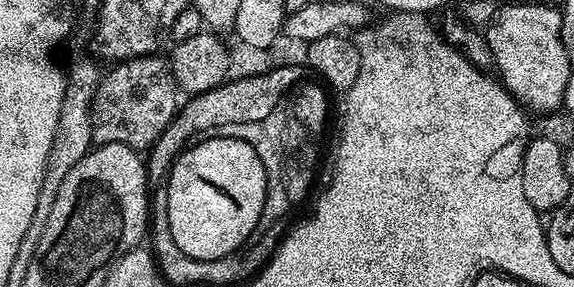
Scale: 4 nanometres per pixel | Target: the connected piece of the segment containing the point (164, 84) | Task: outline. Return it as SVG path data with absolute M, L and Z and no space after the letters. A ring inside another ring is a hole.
M157 56L120 60L100 79L92 101L92 140L96 144L126 144L137 152L147 151L171 124L178 109L176 79L167 61Z

